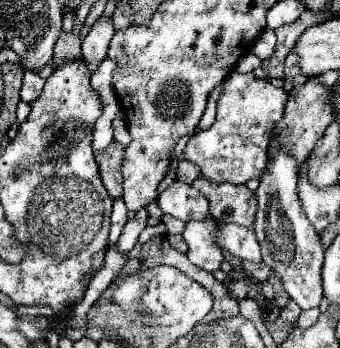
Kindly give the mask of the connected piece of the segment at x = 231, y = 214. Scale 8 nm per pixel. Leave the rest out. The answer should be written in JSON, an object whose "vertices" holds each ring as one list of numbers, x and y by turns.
{"vertices":[[195,179,193,187,197,187,209,199,211,217,215,217,217,221,253,227,257,199,255,193,245,185,211,185,205,179]]}

